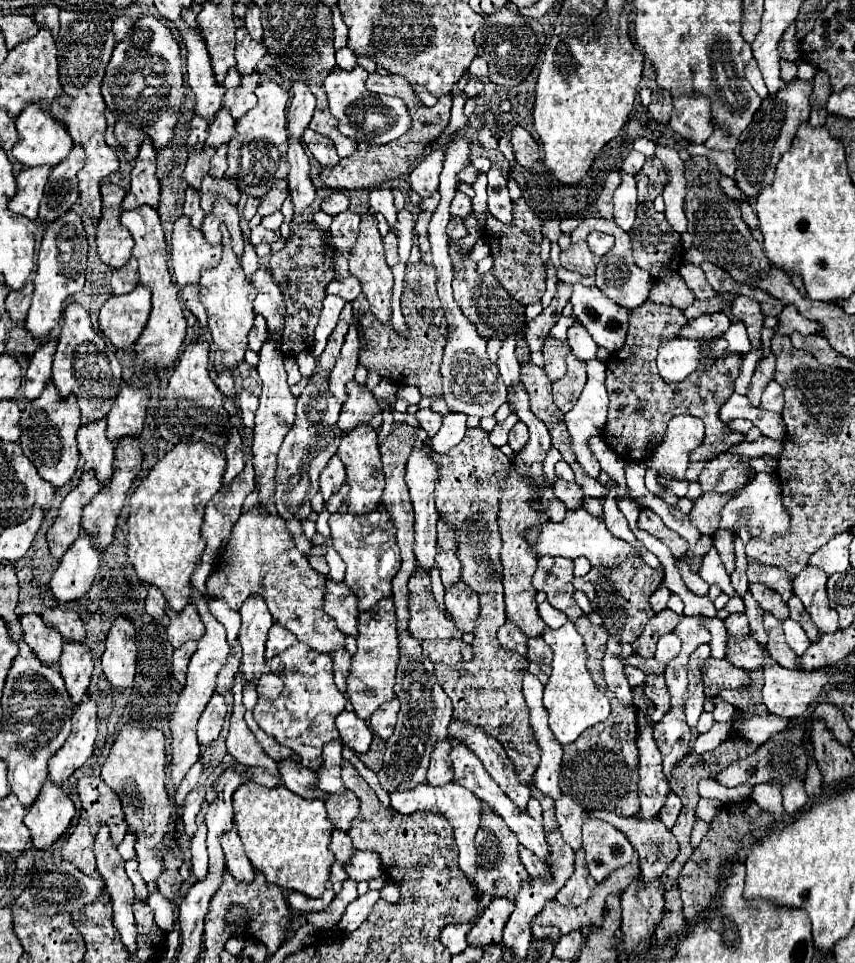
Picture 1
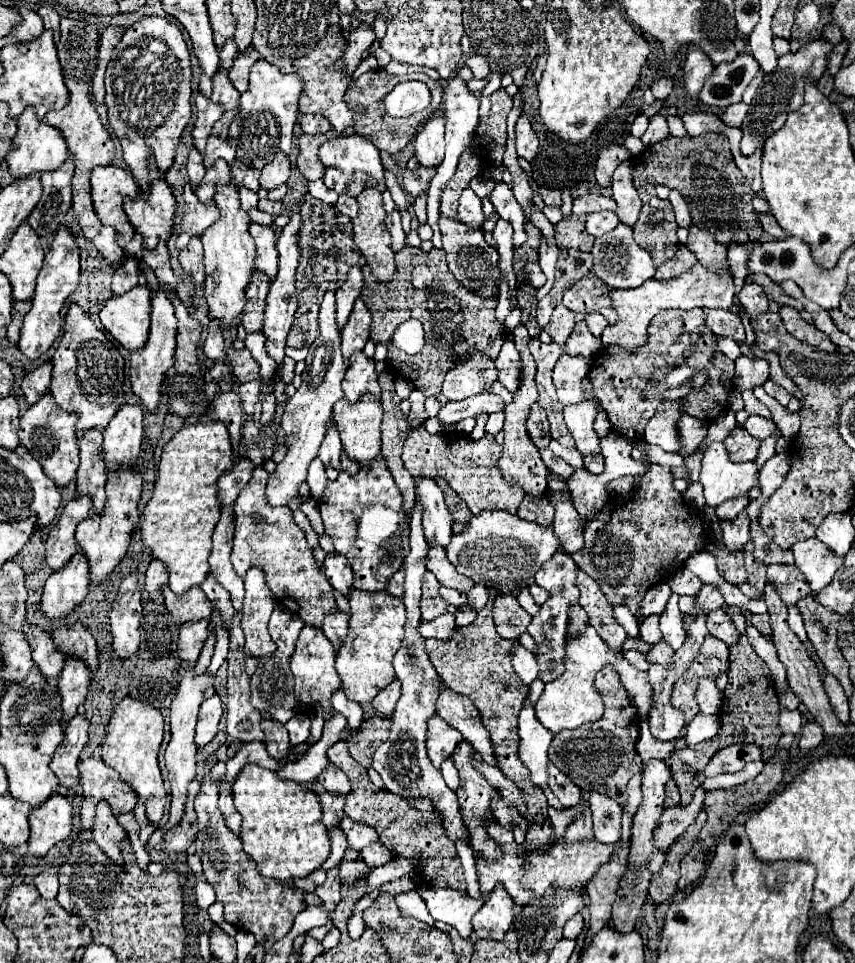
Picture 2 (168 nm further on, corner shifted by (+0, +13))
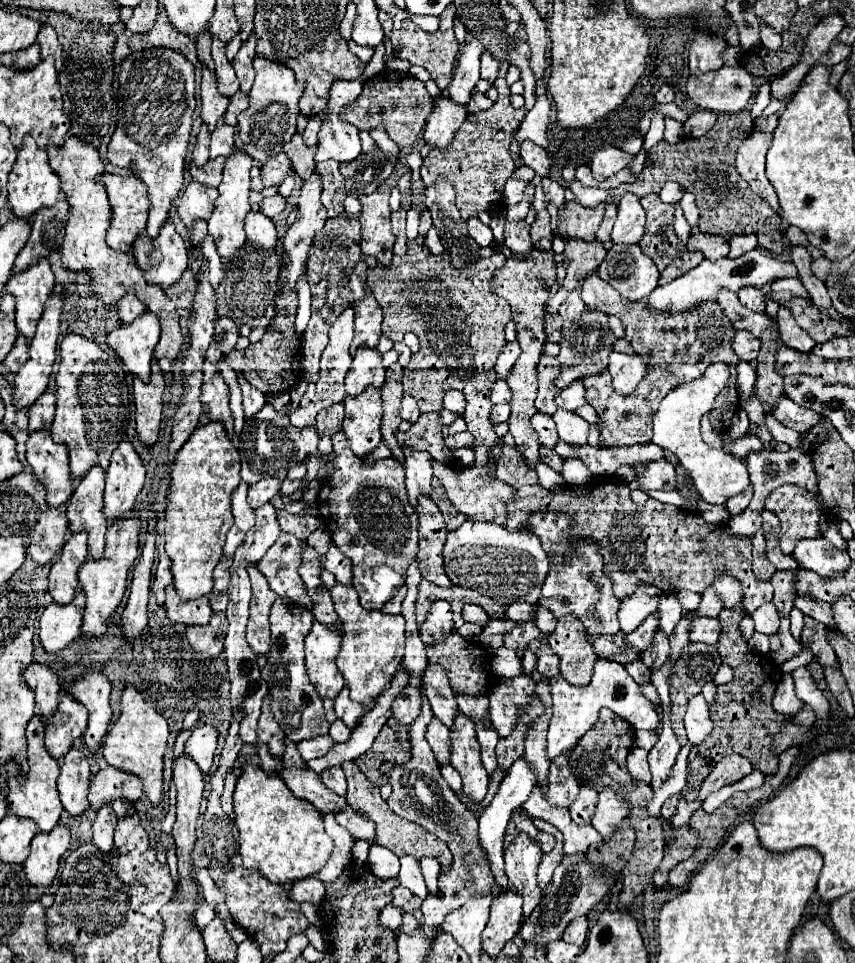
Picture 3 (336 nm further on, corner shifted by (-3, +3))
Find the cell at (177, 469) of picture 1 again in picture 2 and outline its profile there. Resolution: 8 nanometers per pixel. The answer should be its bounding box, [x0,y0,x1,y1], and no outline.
[141,420,233,592]

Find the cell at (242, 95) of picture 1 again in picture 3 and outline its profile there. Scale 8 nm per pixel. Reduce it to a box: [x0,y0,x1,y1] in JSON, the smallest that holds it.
[232,34,256,92]

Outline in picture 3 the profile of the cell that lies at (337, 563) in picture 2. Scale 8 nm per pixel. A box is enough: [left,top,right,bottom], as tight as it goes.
[324,546,352,586]

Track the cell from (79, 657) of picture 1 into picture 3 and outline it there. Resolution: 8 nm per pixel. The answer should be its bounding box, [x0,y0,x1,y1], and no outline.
[46,694,88,758]

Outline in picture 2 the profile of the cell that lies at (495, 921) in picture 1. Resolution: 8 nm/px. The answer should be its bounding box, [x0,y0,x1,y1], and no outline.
[473,886,513,940]

